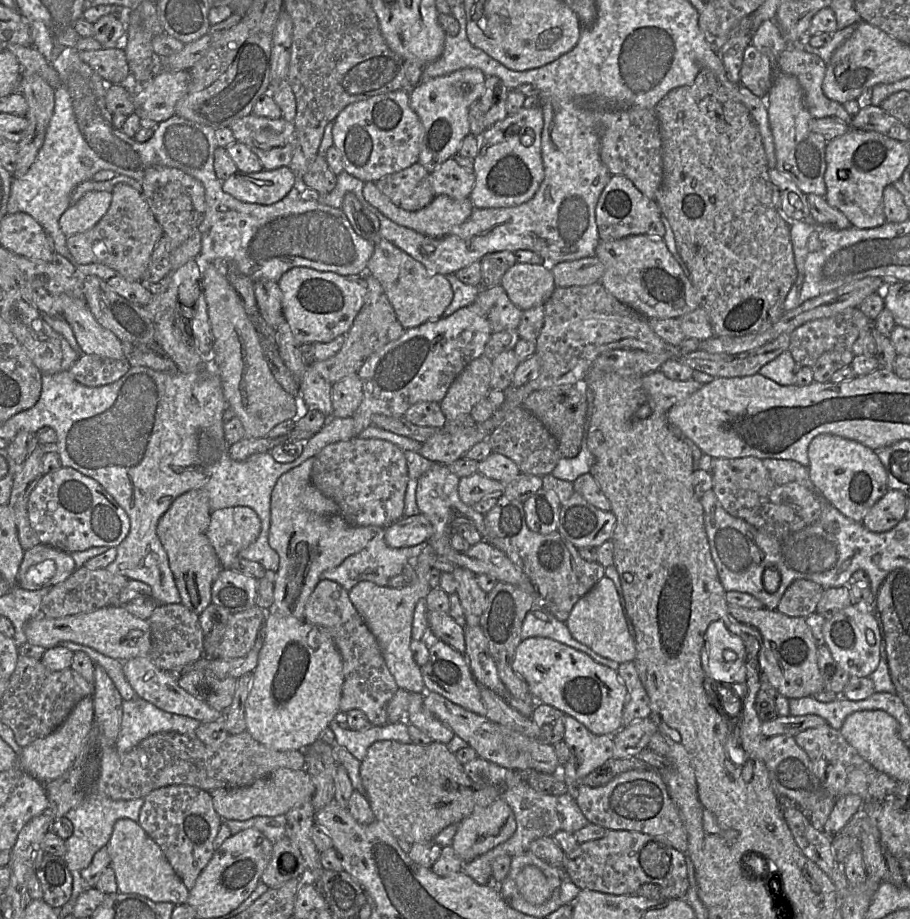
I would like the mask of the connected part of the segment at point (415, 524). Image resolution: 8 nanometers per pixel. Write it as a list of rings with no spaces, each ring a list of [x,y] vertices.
[[[422,514],[403,517],[384,529],[384,540],[391,548],[427,543],[432,534],[430,521]]]

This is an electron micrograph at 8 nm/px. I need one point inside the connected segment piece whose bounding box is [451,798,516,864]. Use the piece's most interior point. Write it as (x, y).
(487, 827)

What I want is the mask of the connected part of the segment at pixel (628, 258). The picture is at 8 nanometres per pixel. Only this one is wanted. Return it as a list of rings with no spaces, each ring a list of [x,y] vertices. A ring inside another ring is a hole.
[[[632,235],[612,241],[599,241],[596,256],[604,265],[600,283],[618,301],[648,319],[680,318],[700,307],[695,288],[668,249],[664,237]]]

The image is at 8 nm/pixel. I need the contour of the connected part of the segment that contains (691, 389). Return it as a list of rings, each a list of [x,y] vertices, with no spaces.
[[[655,371],[642,377],[642,387],[648,394],[649,409],[666,412],[679,402],[687,399],[703,384],[693,378],[686,381],[672,380],[662,372]]]

